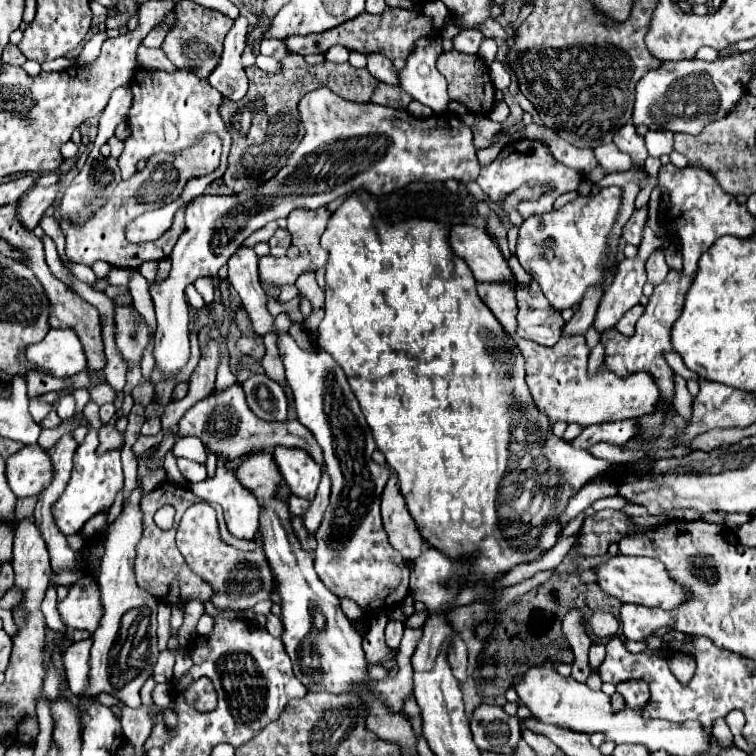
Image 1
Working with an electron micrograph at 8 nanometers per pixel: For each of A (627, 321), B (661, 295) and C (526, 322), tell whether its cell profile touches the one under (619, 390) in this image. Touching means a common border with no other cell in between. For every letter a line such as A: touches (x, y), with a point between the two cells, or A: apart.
A: apart
B: touches (638, 371)
C: touches (539, 343)

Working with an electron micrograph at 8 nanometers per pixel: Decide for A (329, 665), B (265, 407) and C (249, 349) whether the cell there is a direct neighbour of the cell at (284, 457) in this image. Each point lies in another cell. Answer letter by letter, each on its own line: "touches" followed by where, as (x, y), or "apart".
A: touches (277, 467)
B: apart
C: apart

